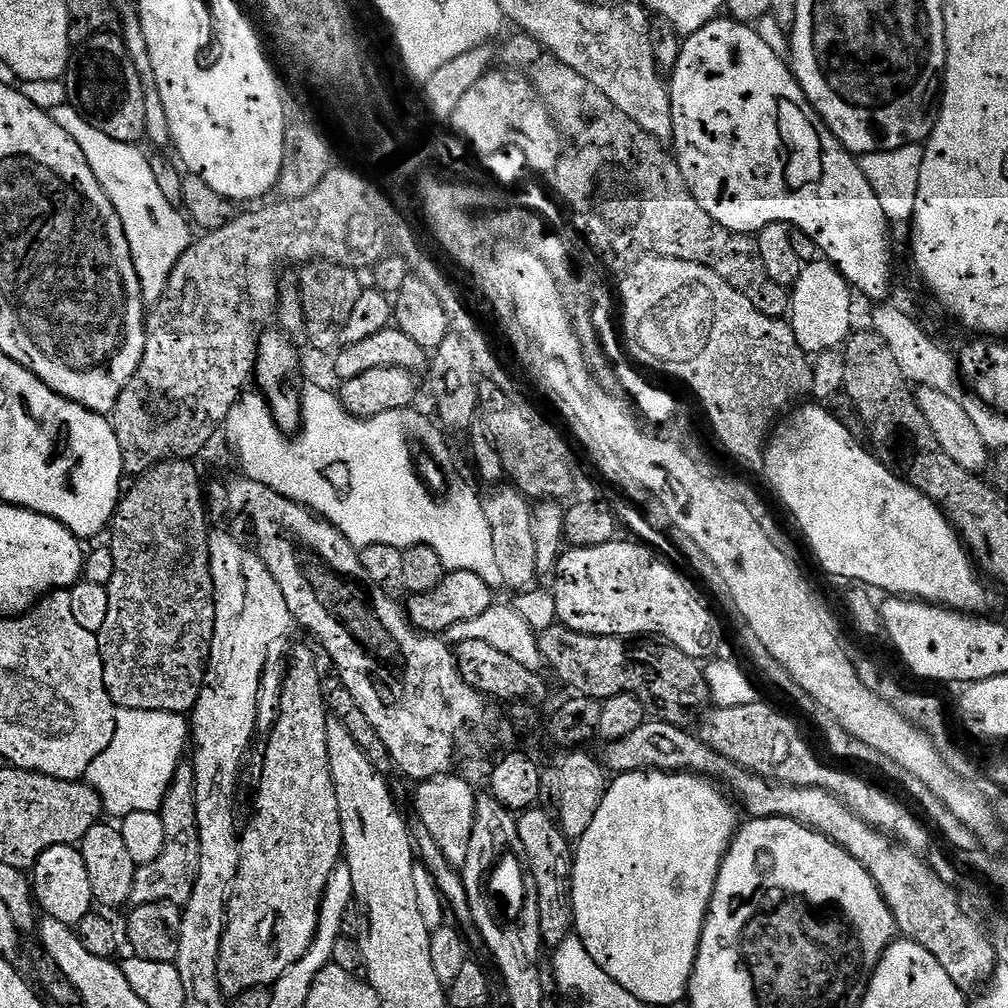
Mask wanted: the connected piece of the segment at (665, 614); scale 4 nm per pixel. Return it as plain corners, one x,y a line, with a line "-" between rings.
611,542
593,548
569,547
556,561
554,576
557,580
552,588
552,596
556,599
556,620
570,630
591,636
659,638
698,662
707,661
719,653
716,651
720,648
720,624
715,614
670,565
655,560
651,550
640,544

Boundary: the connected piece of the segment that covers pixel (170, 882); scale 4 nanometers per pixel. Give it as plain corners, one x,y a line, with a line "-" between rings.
181,763
180,769
174,774
172,786
164,796
164,807
160,809
159,814
162,826
166,830
166,842
158,858
154,858
154,862
137,867
130,900
133,905
165,900
183,906
188,903
194,890
200,861
200,839
196,821
196,779
191,763

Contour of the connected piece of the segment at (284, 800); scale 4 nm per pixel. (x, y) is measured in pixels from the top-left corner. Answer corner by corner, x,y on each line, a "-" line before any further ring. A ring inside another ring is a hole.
307,643
298,645
288,664
284,689
280,692
280,717
264,748
260,789
256,792
256,813
249,818
245,828
243,825
238,874
228,897
224,937
218,954
218,986
228,998
251,988
268,988
282,978
282,974
286,974
286,970
290,970
302,954
306,954
318,930
326,882
330,882
330,874
341,863
344,850
338,794
334,790
326,750
326,726
330,713
318,682
318,670
314,670
311,647

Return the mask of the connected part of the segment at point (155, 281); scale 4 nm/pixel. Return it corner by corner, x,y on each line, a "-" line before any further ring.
69,103
58,106
50,115
62,130
66,130
66,134
70,134
70,138
74,138
74,142
78,142
78,150
86,154
86,162
90,162
94,178
98,178
102,190
106,190
126,230
126,242
130,242
130,254
134,258
134,270
138,274
144,303
148,306
157,304
178,258
182,258
194,240
193,229
185,213
166,202
154,178
149,157
143,156
137,145
118,142
102,134
102,130
90,126
84,115

